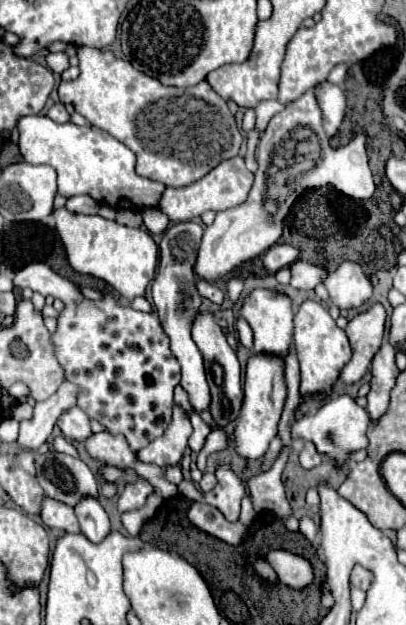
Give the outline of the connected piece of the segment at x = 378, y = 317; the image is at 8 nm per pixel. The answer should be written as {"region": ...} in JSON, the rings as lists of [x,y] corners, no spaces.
{"region":[[[375,303],[367,311],[355,315],[349,321],[345,331],[347,331],[347,337],[351,341],[353,357],[341,369],[341,375],[339,375],[341,383],[351,385],[351,383],[357,383],[363,379],[373,355],[381,347],[383,331],[385,331],[385,319],[387,319],[387,313],[385,313],[383,305]]]}

